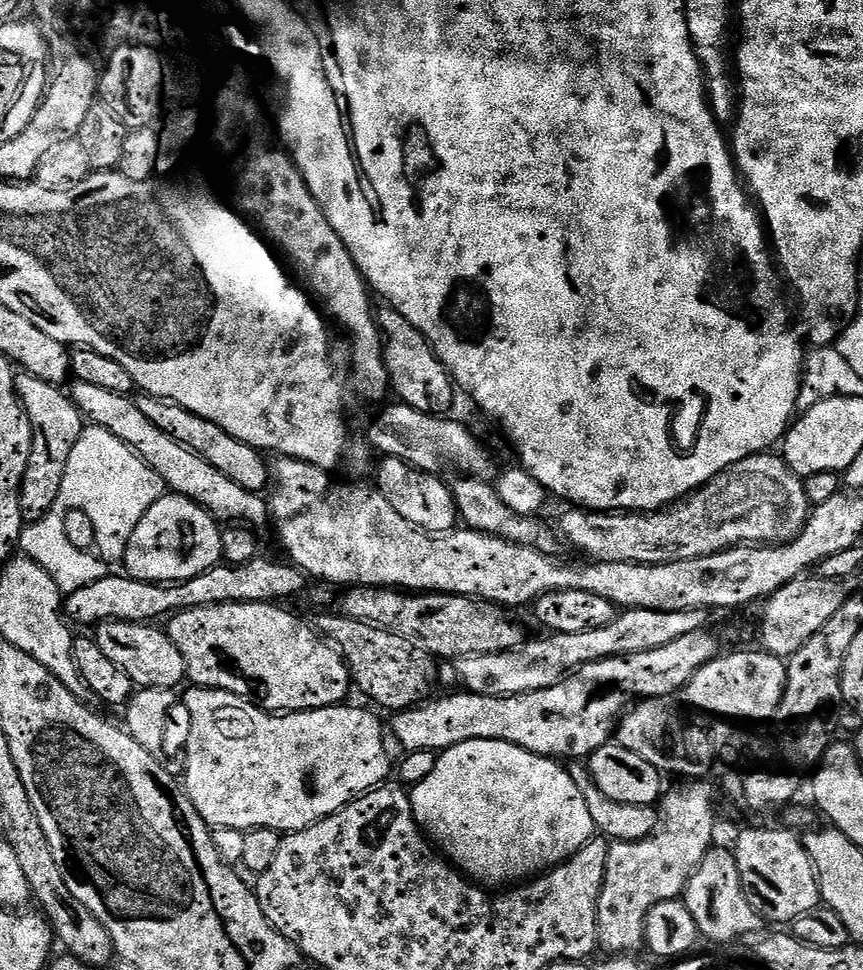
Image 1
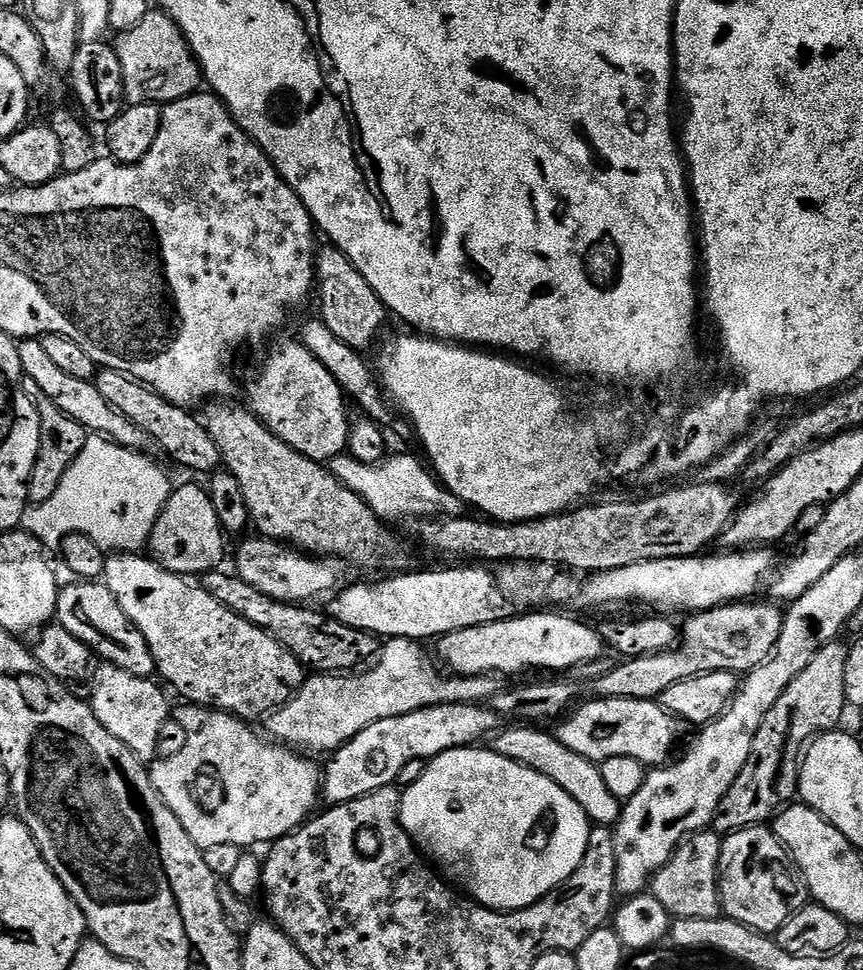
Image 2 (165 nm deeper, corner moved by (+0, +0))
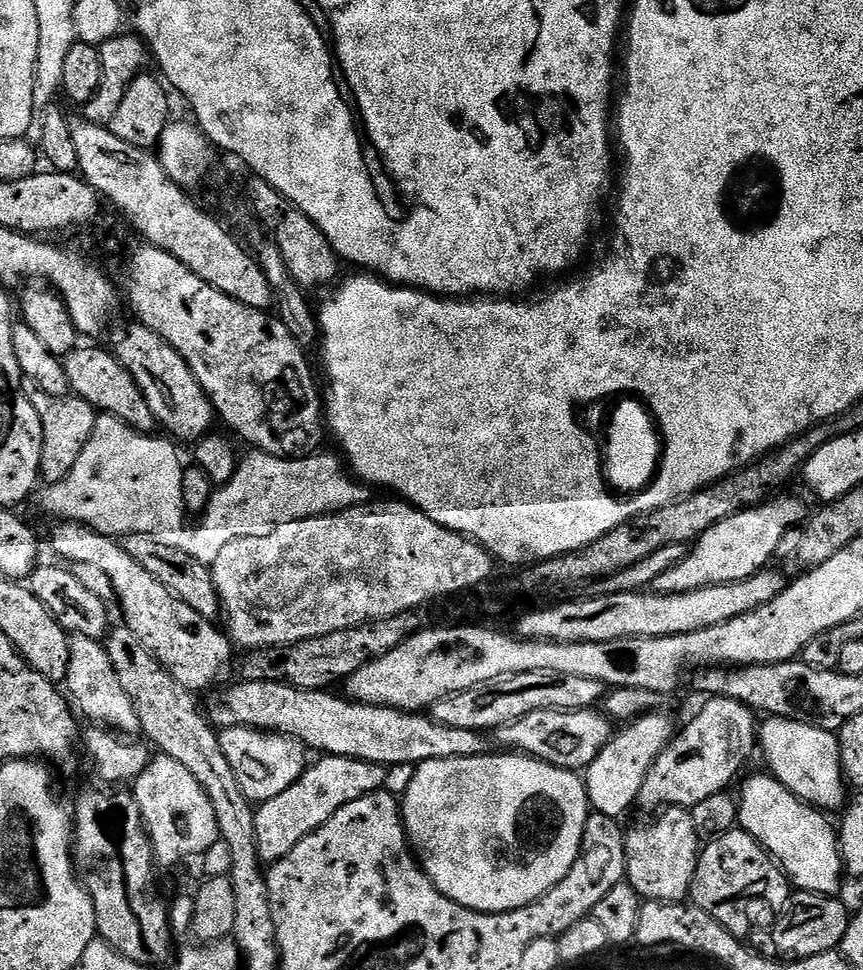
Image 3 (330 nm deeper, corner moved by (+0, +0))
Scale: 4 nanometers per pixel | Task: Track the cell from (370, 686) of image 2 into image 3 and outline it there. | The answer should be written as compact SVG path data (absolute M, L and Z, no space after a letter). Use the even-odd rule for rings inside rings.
M225 728L219 738L223 753L230 766L234 766L238 784L253 802L278 798L282 790L290 790L310 763L305 745L280 732L265 732L263 728Z

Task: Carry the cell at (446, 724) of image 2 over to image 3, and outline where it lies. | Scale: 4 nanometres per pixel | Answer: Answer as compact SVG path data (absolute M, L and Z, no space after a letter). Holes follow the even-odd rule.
M327 754L321 755L319 759L317 764L316 761L309 763L290 790L282 790L278 798L263 801L255 809L256 841L261 861L281 860L290 854L290 850L294 850L294 846L298 846L298 842L302 842L302 838L314 834L314 830L330 822L330 818L334 818L342 806L350 806L350 802L358 802L358 798L384 788L386 772L379 764Z

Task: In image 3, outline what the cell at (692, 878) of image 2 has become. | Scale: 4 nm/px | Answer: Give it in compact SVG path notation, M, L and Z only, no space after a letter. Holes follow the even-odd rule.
M665 807L656 818L656 821L648 818L641 828L627 829L626 882L634 886L636 893L644 900L678 904L689 899L696 862L702 851L702 838L696 833L689 809Z

